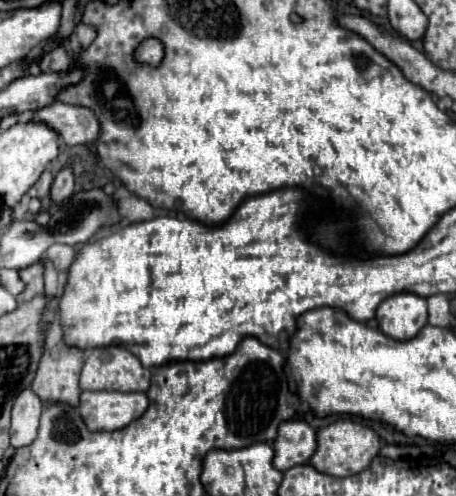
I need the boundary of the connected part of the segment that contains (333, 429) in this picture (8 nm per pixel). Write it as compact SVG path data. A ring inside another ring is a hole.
M346 419L346 421L330 423L316 431L316 451L308 463L314 465L314 469L318 469L320 473L332 477L350 477L364 471L370 465L370 461L378 455L378 451L380 451L378 435L366 425Z

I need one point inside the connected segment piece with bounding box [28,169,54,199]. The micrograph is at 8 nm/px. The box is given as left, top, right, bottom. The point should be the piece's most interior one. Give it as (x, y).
(41, 188)

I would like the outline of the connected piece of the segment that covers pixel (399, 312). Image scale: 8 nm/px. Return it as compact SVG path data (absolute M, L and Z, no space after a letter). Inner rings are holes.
M398 293L384 299L376 309L378 329L396 341L416 337L428 323L426 299L414 293Z

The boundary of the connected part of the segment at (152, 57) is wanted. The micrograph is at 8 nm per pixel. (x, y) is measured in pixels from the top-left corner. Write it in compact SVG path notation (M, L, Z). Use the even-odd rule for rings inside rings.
M148 37L146 41L142 41L142 45L138 45L138 49L134 51L134 61L146 63L150 67L158 67L162 63L162 57L164 57L162 43L154 37Z

